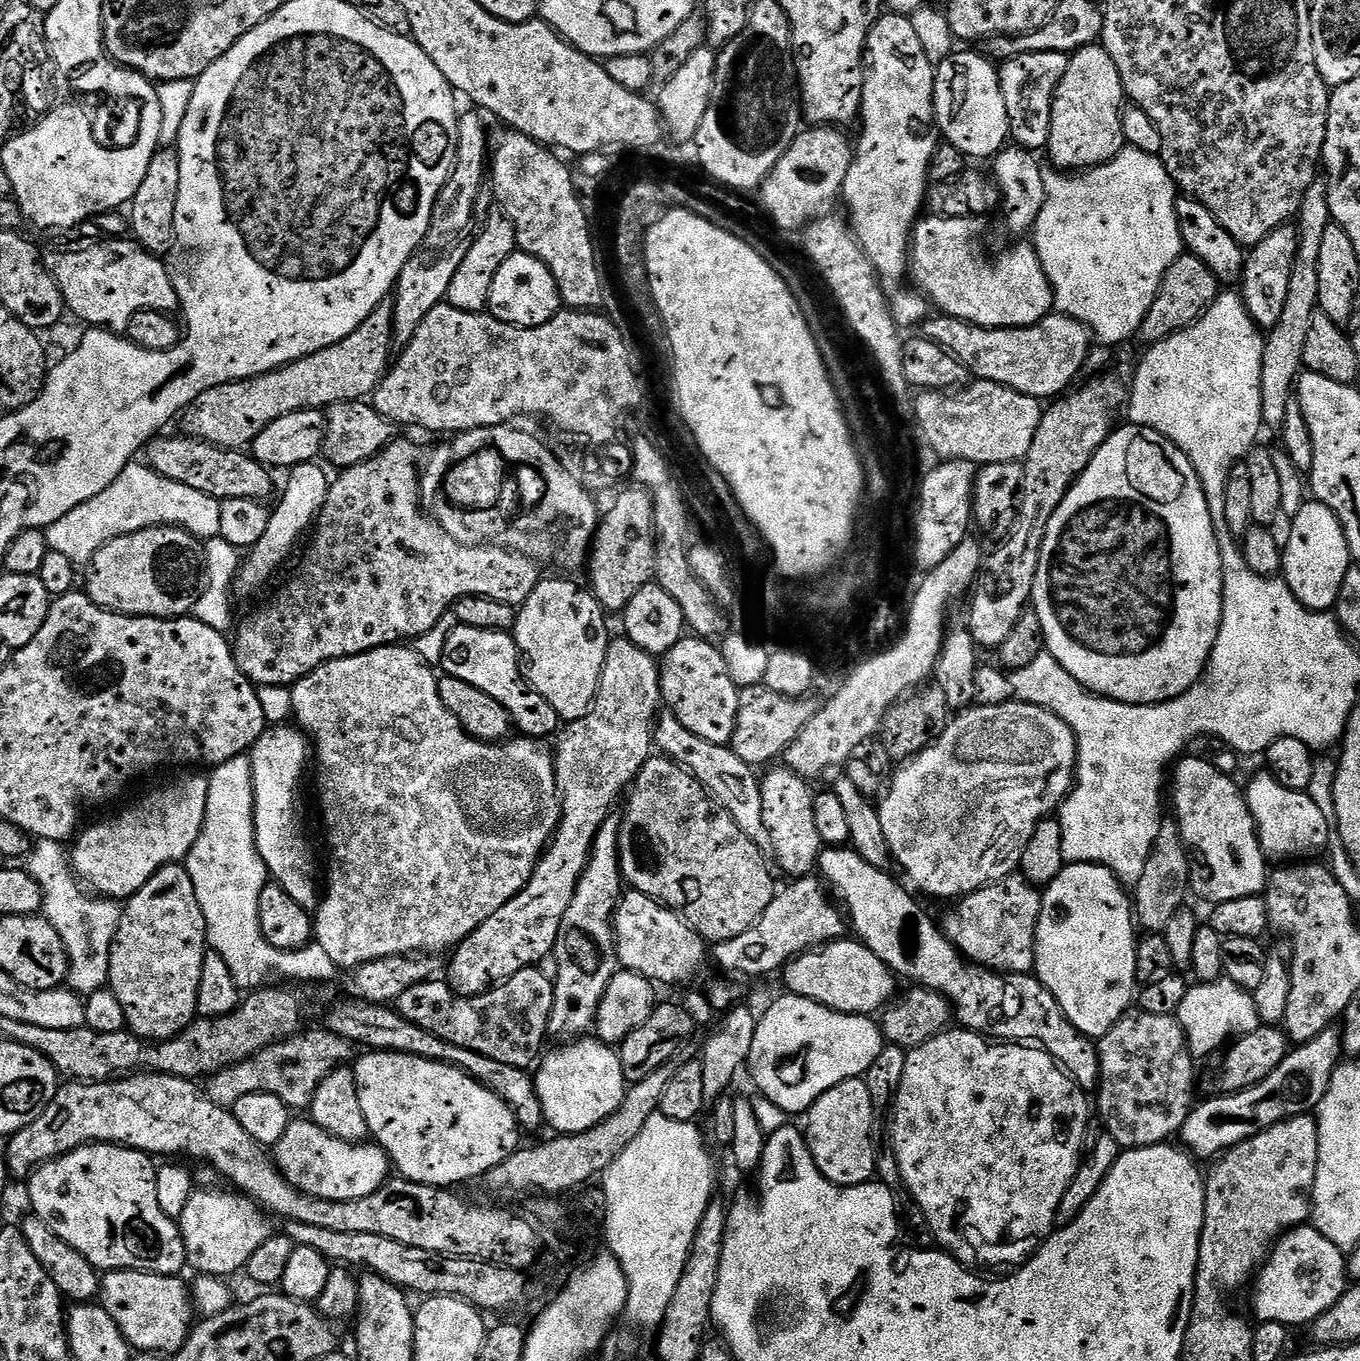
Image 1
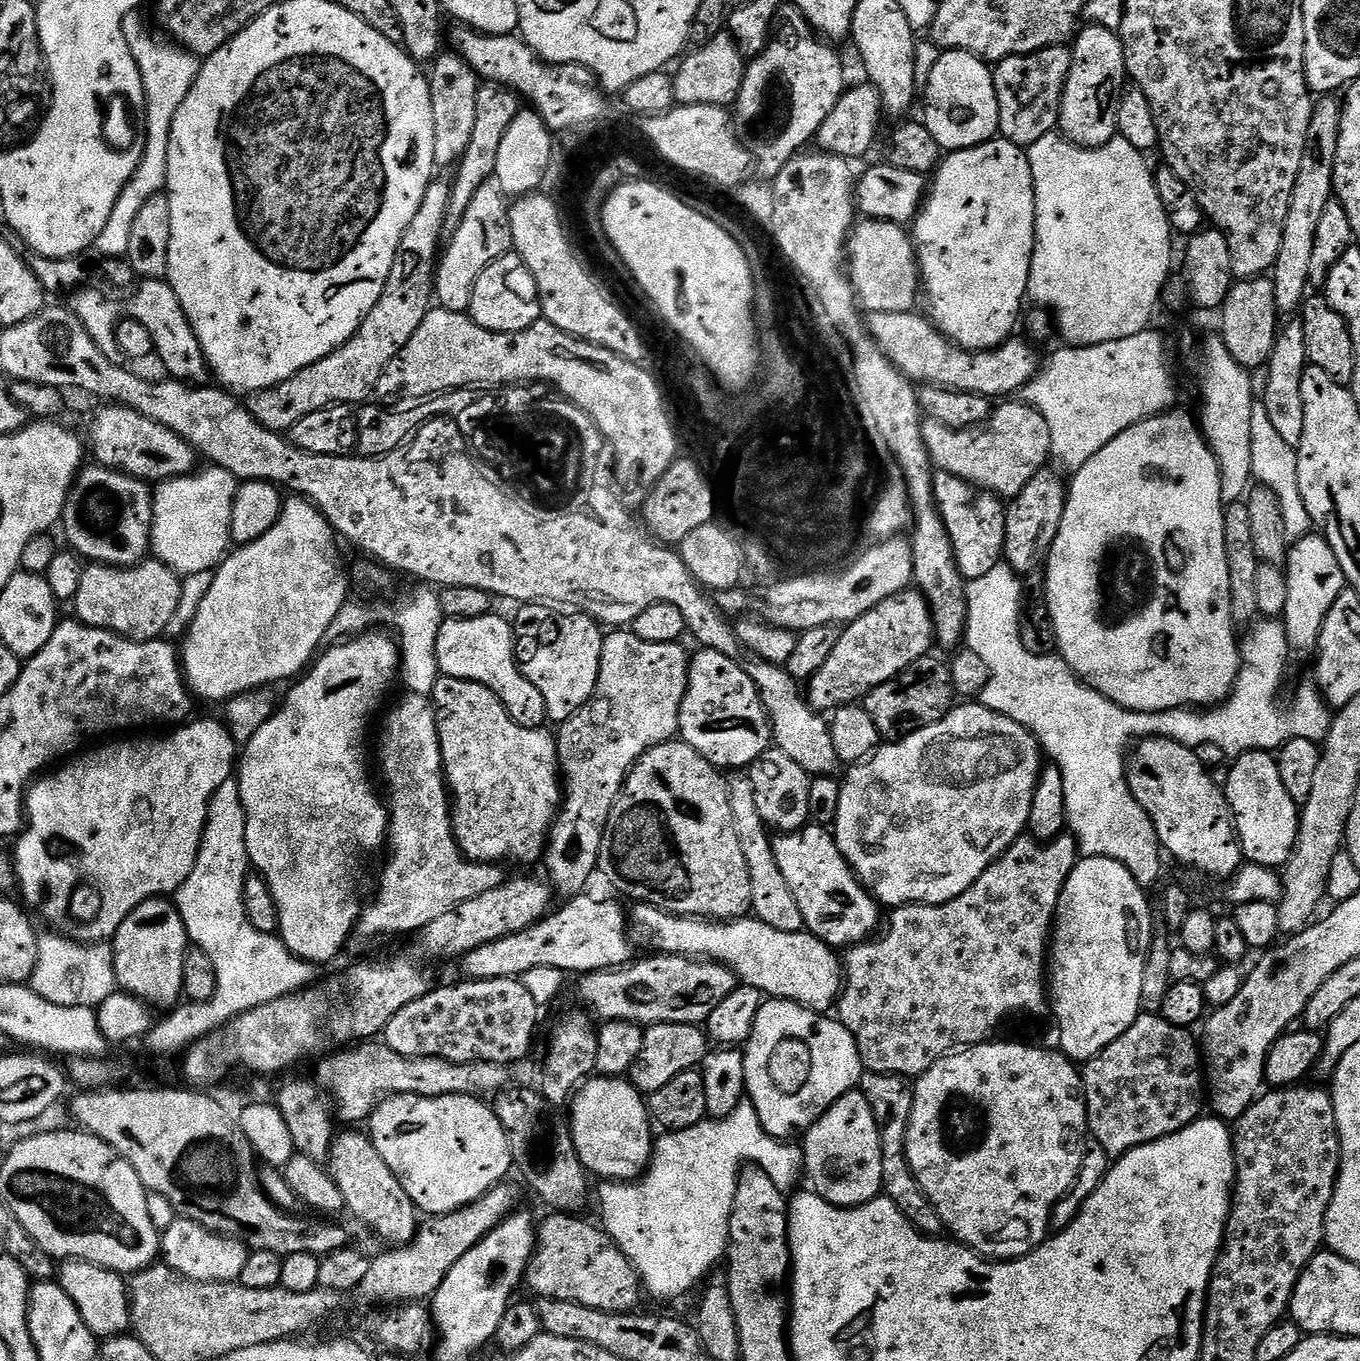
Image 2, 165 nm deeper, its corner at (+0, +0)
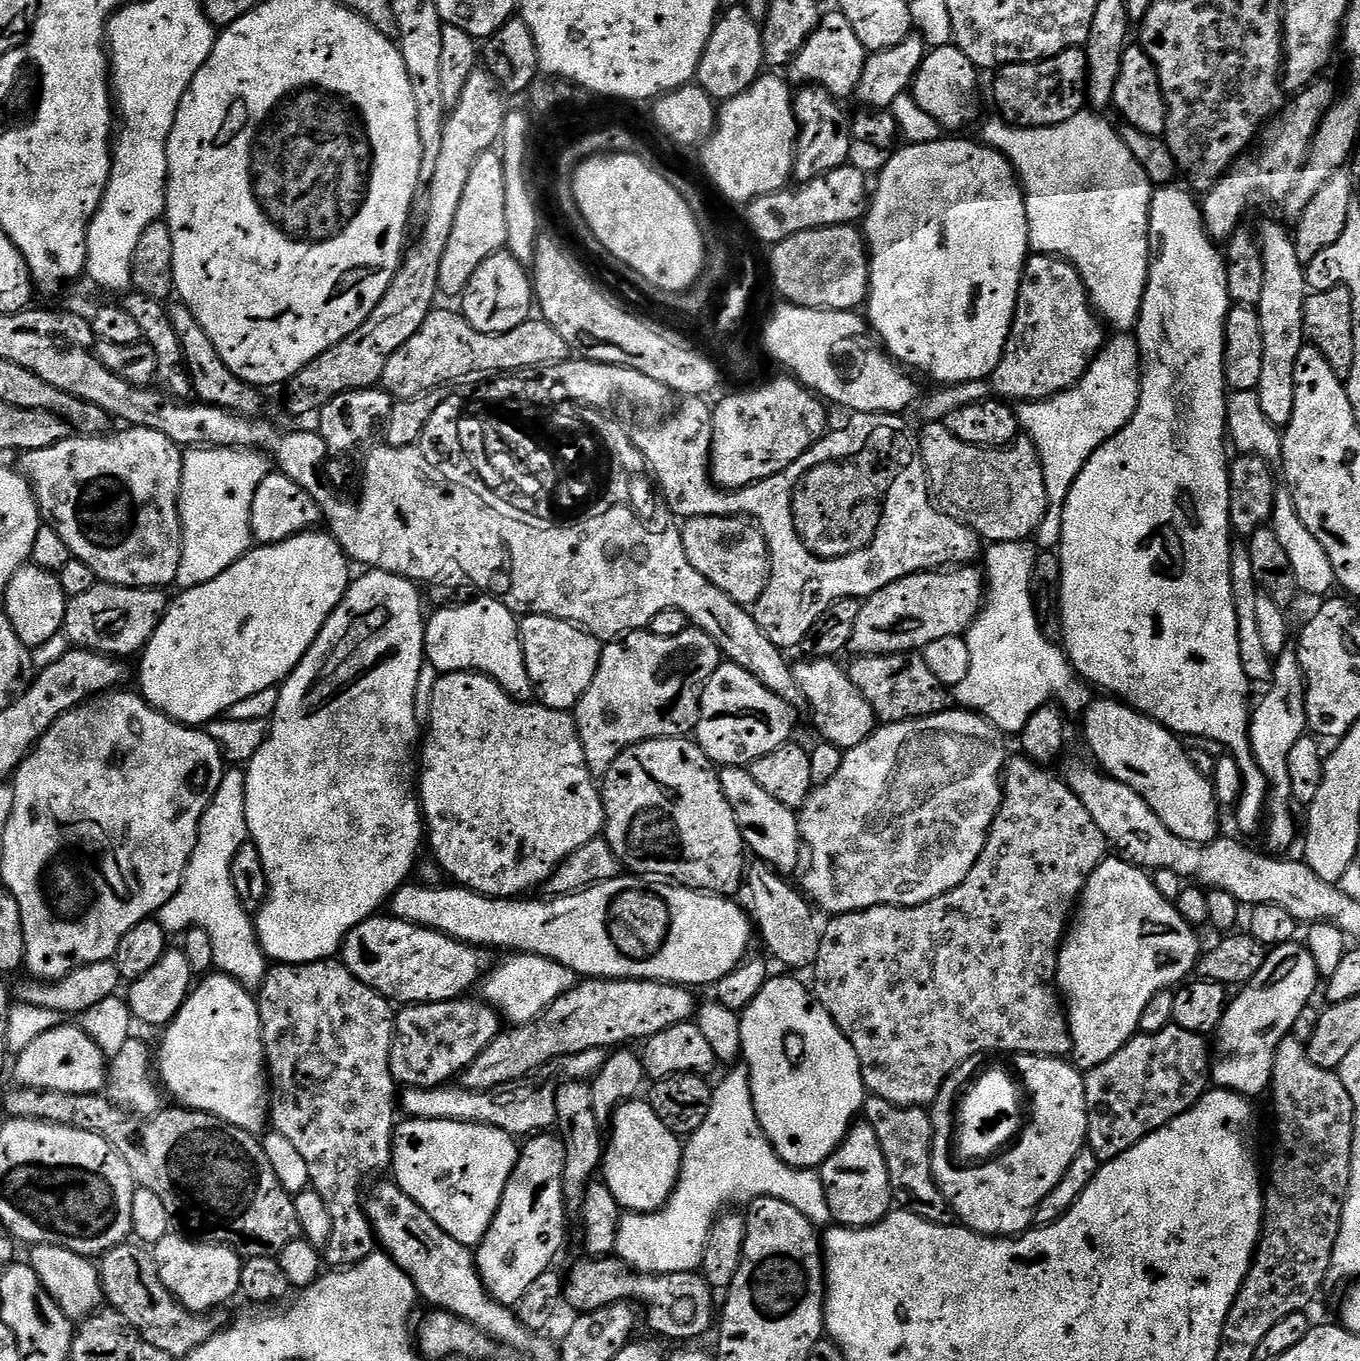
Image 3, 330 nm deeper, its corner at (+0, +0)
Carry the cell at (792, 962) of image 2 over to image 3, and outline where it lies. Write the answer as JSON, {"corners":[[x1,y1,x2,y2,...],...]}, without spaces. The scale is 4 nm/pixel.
{"corners":[[621,874,614,877,613,880,607,880,589,888,583,888,580,892,575,892,569,896,543,898,544,900,497,898,495,896,483,896,480,892,472,892,469,888,461,888,459,886,432,888,436,886,429,886,424,882,419,882,420,884,412,883,405,882,397,892,392,893,390,912,397,920,405,920,423,928,433,928,435,932,446,934,450,938,462,941,464,944,475,944,477,948,485,950,509,948,509,953,512,954,520,953,529,956,541,956,551,960,553,964,566,966,569,972,575,972,577,977,580,978,591,978,593,980,657,980,663,984,682,984,685,986,708,984,708,986,715,986,719,980,726,978,726,974,733,972,746,959,750,952,748,947,752,944,752,936,754,940,754,925,749,913,745,912,735,899,726,896,713,896,710,892,695,892,693,888,681,888,679,884,657,882,655,879,643,876]]}

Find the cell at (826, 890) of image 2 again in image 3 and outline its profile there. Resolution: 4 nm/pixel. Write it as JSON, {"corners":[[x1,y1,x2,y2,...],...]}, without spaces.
{"corners":[[724,766,719,769,720,781,722,782,722,794,726,794,726,802,734,810,734,822,738,822,738,830,744,839,744,847,749,853,752,852,757,861,763,862,775,868,781,874,789,874,802,864,802,837,800,835,800,822,797,813,791,808,782,806,778,798,766,794,758,782,754,782,751,771,744,766]]}

